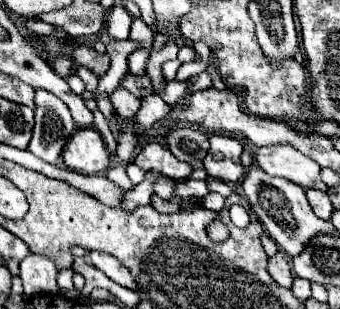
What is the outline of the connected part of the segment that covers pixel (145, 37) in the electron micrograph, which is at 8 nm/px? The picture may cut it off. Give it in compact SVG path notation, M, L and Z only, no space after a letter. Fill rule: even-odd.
M134 18L132 22L132 30L130 30L130 38L136 40L136 42L142 42L142 48L148 48L154 40L154 34L152 30L144 24L142 18Z

